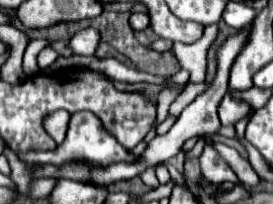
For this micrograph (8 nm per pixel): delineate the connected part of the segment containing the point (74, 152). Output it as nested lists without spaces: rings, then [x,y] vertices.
[[[80,111],[76,115],[72,115],[70,119],[70,125],[68,125],[68,133],[66,133],[66,139],[62,145],[58,145],[56,149],[52,151],[26,151],[26,153],[16,153],[20,161],[32,165],[32,163],[52,163],[52,165],[64,165],[64,163],[70,163],[70,161],[94,161],[98,165],[110,165],[112,161],[128,161],[128,157],[134,157],[130,155],[110,133],[104,131],[104,127],[100,125],[100,119],[88,111]]]

